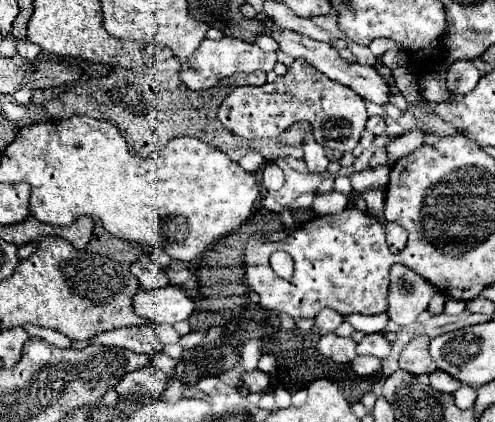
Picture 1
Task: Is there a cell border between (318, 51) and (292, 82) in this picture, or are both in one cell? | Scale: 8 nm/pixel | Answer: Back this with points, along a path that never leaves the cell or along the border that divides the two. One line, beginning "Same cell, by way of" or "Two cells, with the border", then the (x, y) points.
Two cells, with the border (295, 59), (303, 58), (306, 62), (313, 64), (322, 74), (334, 80), (334, 82), (352, 87), (352, 90), (355, 90), (365, 101)

